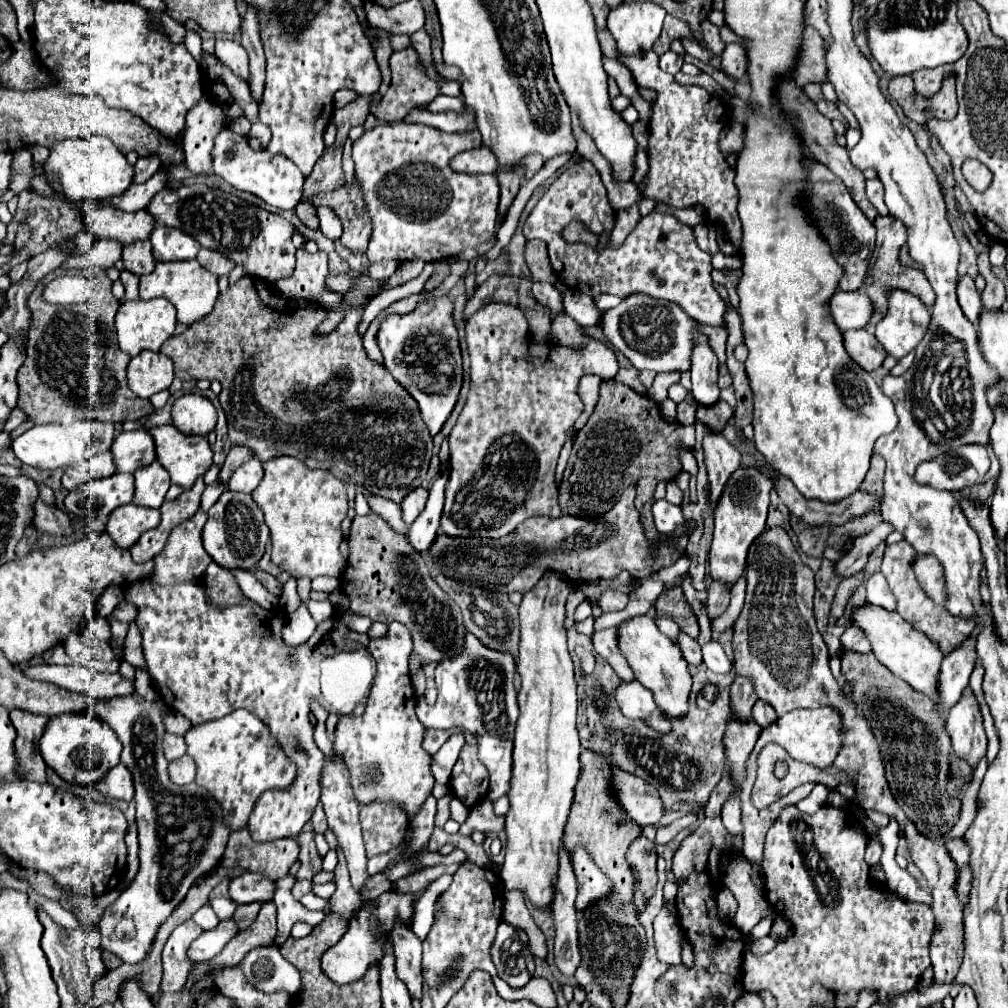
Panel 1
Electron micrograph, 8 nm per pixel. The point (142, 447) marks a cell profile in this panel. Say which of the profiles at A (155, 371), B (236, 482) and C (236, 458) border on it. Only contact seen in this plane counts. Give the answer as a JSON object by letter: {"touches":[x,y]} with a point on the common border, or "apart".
{"A":"apart","B":"apart","C":"apart"}

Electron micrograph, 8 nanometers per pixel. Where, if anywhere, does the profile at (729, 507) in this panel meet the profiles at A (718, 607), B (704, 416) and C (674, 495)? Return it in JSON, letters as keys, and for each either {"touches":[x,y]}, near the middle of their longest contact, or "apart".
{"A":{"touches":[721,583]},"B":"apart","C":"apart"}

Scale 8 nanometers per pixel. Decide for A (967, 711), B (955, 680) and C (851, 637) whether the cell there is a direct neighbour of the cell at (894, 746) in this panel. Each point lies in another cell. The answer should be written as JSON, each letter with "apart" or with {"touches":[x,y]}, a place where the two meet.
{"A":{"touches":[947,733]},"B":{"touches":[936,709]},"C":{"touches":[856,652]}}

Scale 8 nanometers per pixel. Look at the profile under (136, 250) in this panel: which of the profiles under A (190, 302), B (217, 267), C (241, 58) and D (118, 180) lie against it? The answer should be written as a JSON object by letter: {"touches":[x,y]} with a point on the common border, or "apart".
{"A":{"touches":[150,272]},"B":"apart","C":"apart","D":"apart"}

